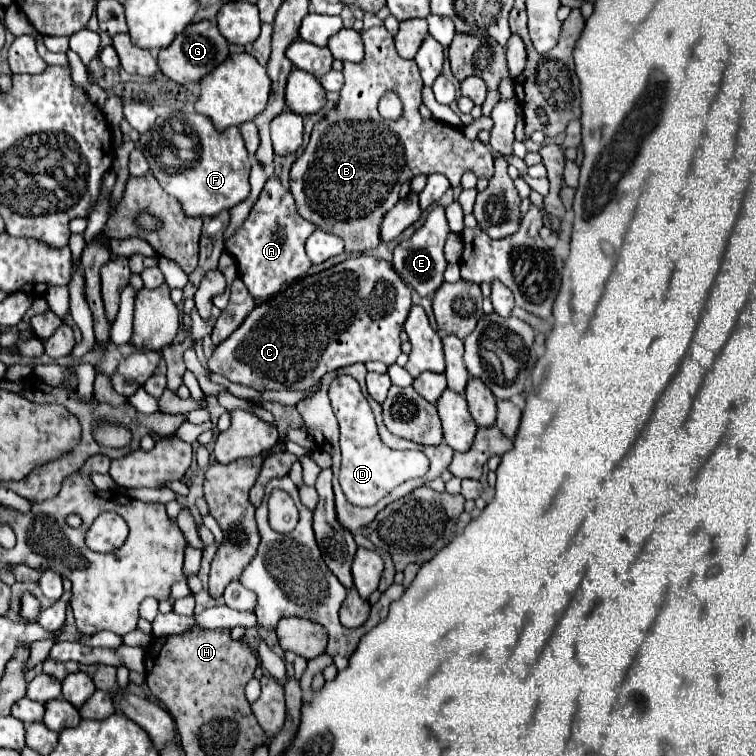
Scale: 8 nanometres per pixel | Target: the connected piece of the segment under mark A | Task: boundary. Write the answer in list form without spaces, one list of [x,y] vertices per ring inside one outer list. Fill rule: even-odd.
[[[270,176],[244,224],[226,240],[226,250],[236,258],[240,278],[246,282],[256,302],[268,300],[306,276],[312,264],[304,252],[304,242],[314,230],[316,226],[296,212],[292,194],[282,188],[278,178]]]

